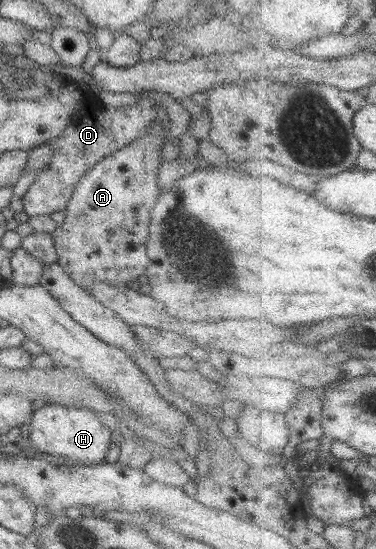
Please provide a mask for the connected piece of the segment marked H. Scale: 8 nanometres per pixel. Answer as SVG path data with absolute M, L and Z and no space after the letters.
M44 405L31 413L28 422L31 446L39 452L69 458L77 464L104 462L104 456L111 444L110 430L101 423L100 416L92 410L65 405Z

